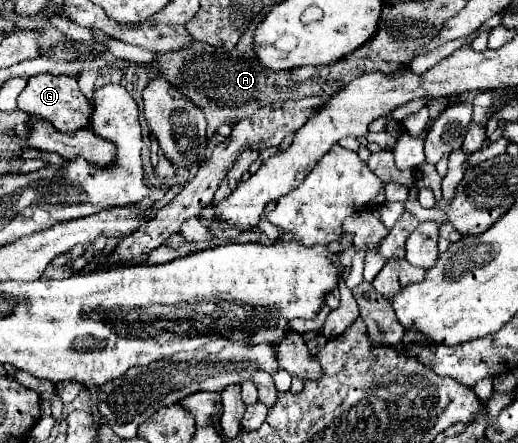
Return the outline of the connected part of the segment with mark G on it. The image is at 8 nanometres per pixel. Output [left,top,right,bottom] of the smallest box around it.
[18,74,92,134]

